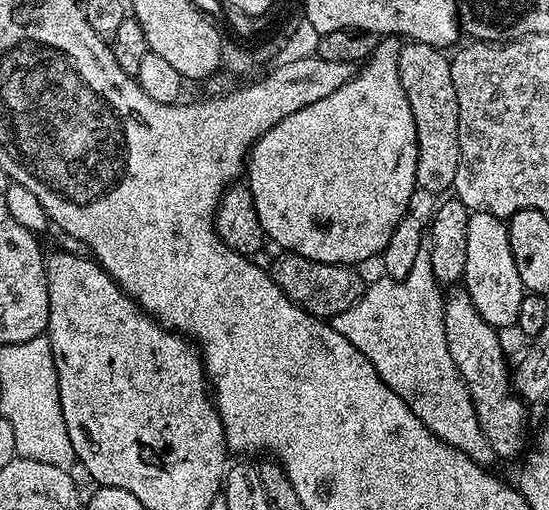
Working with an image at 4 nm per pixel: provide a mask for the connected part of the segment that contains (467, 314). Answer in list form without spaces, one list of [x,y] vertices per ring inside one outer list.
[[[463,287],[452,288],[446,294],[443,302],[443,323],[449,355],[453,355],[453,363],[457,363],[457,371],[469,391],[481,431],[489,447],[493,447],[496,458],[518,458],[524,452],[523,432],[527,429],[527,413],[523,410],[524,402],[513,392],[509,365],[507,369],[507,361],[503,358],[503,345],[499,342],[500,330],[494,329],[492,325],[485,323],[485,319],[481,319],[477,307],[473,307],[473,299],[469,299],[467,290]]]

